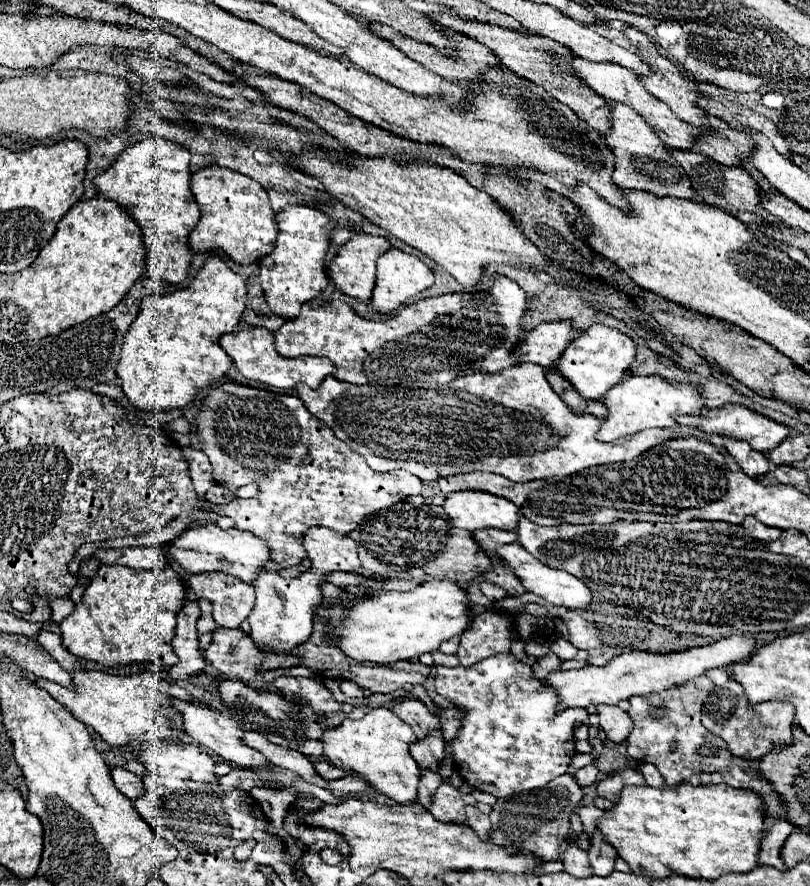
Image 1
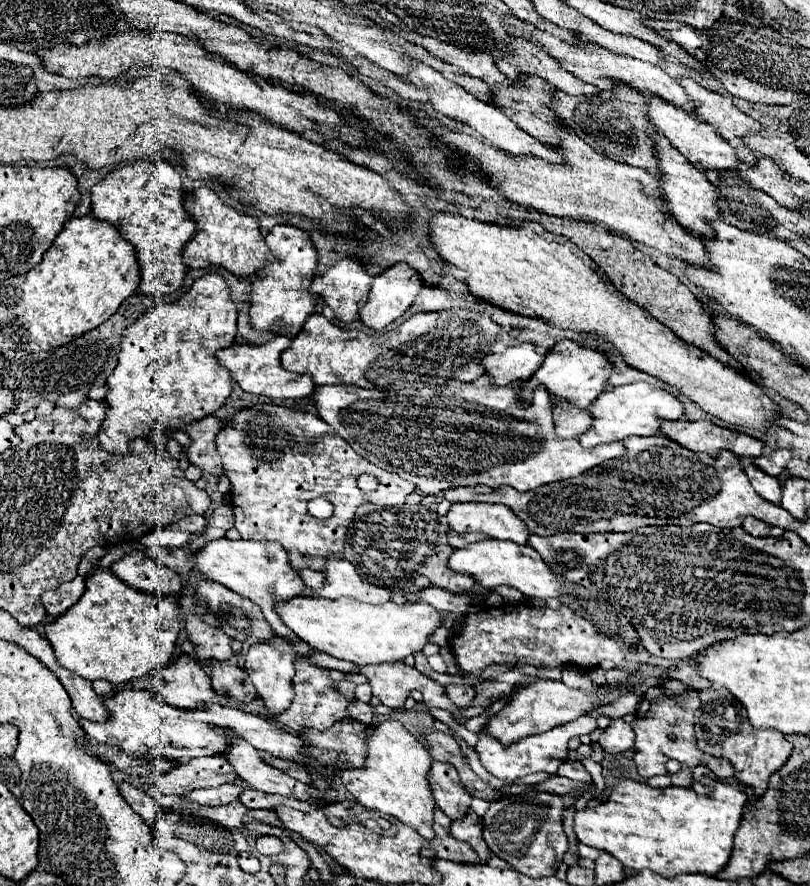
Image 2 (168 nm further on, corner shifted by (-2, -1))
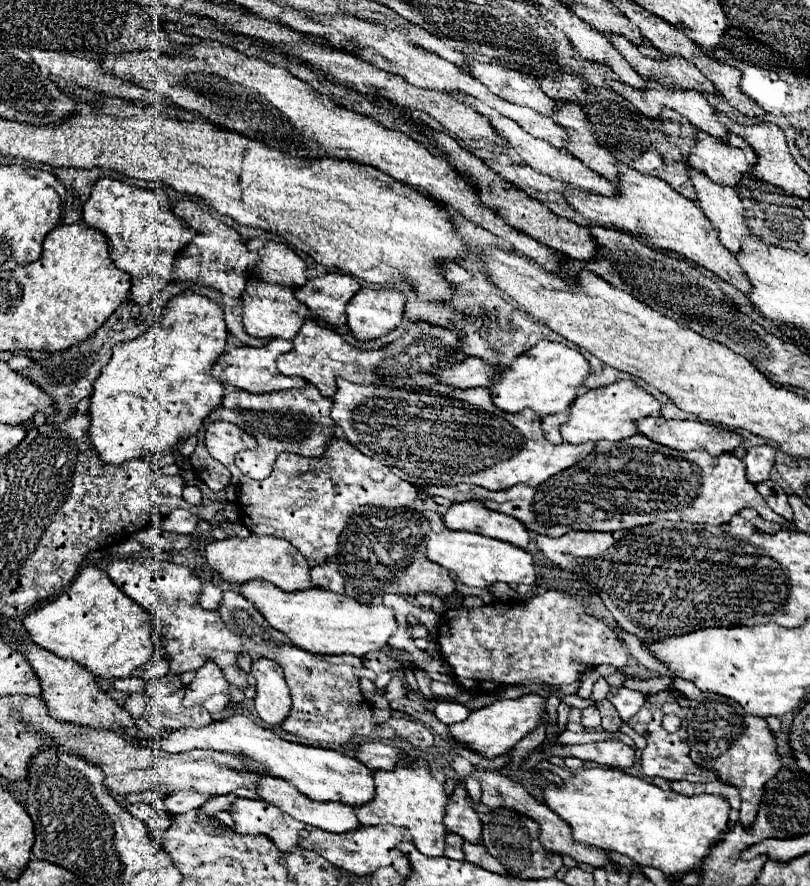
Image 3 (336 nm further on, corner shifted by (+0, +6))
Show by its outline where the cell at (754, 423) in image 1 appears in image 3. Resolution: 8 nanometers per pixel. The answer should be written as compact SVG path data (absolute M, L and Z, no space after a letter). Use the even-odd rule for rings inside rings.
M648 416L648 418L640 418L636 420L638 432L644 434L646 438L650 438L656 444L668 446L672 450L680 450L680 452L690 452L690 450L706 450L712 456L720 456L722 452L732 452L734 448L738 448L742 444L742 436L730 430L722 430L714 424L708 422L698 422L698 420L666 420L662 416Z

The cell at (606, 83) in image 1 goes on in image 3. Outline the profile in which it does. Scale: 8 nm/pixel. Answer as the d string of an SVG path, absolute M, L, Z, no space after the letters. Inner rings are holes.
M700 130L696 132L698 144L692 148L688 166L700 170L716 184L730 188L740 186L742 176L750 174L756 164L754 148L736 134L730 134L728 144L720 144L712 140L712 136L704 136Z

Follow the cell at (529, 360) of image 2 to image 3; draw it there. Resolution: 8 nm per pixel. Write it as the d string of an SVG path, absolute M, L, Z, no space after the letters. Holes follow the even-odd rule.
M466 358L460 364L454 364L452 368L438 370L434 376L440 384L452 386L452 388L474 388L474 386L484 386L492 384L498 368L492 368L484 364L478 358Z

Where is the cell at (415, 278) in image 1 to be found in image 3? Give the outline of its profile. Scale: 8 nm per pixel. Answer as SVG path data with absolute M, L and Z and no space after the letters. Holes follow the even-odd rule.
M360 288L346 306L352 336L360 342L386 336L402 322L404 302L404 292L396 288Z

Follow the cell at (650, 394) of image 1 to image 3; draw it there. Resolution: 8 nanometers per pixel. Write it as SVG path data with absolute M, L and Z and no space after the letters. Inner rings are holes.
M618 380L610 386L592 388L578 396L570 406L568 420L560 426L560 434L564 442L584 444L588 440L624 440L636 434L634 420L654 416L660 412L660 402L644 392L634 380Z

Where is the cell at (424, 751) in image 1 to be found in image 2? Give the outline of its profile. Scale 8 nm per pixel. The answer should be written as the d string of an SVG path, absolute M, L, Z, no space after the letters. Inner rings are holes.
M434 761L430 765L428 773L428 783L434 793L436 805L450 817L450 819L460 819L464 813L470 809L470 795L462 787L458 773L450 763Z

